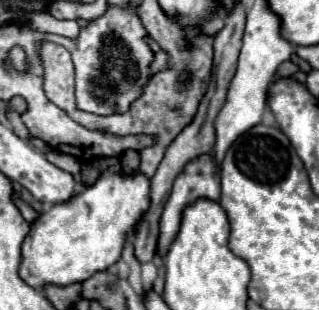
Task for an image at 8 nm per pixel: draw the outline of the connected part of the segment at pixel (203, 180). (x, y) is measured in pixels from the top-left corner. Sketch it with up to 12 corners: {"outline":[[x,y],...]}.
{"outline":[[210,156],[188,162],[176,178],[160,218],[158,254],[164,256],[180,214],[198,198],[218,202],[220,182]]}

